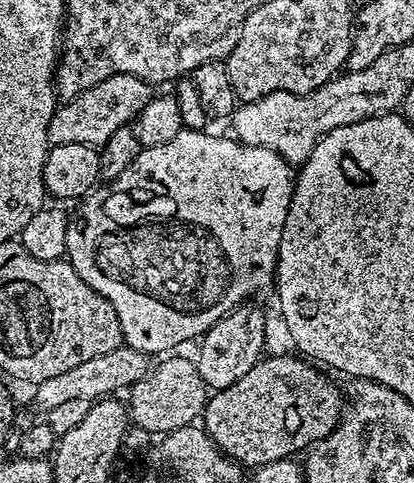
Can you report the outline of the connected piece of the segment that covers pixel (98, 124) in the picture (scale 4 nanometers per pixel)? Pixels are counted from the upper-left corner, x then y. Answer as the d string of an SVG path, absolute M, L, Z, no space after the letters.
M131 74L108 76L108 80L100 80L92 88L77 94L65 104L55 109L52 120L48 124L48 136L51 143L88 144L101 148L116 132L116 128L129 126L137 119L140 111L150 102L152 97L151 83L140 80Z

